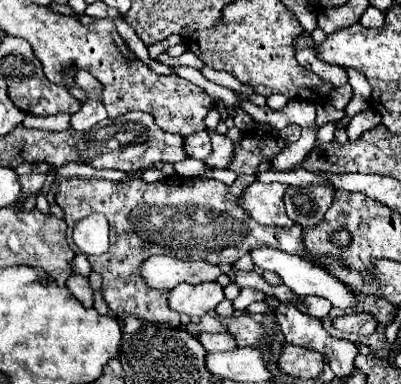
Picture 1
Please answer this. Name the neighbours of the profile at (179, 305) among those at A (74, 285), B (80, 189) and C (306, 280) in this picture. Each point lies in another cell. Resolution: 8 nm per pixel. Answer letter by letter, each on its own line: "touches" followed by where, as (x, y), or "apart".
A: apart
B: touches (170, 307)
C: apart

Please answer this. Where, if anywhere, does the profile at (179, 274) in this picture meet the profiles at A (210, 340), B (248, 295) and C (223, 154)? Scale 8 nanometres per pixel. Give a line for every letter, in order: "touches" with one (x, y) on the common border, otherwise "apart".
A: apart
B: apart
C: apart

